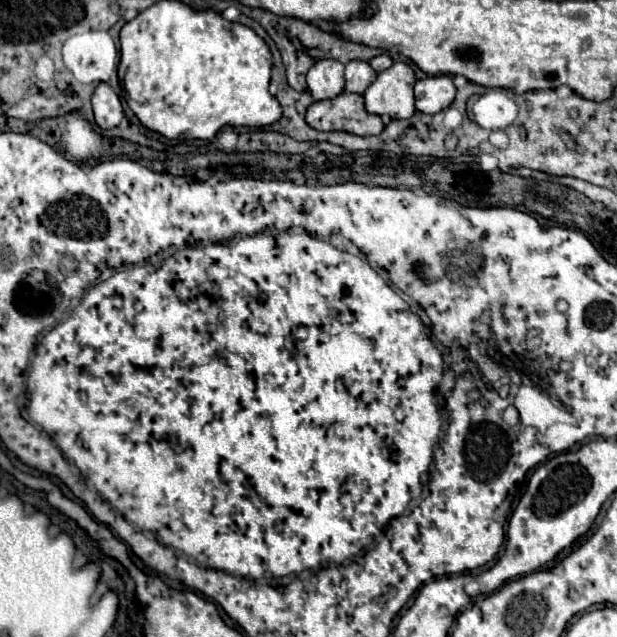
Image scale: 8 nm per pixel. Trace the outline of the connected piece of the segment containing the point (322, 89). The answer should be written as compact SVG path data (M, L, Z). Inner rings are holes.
M319 60L307 72L307 86L315 100L335 98L343 92L345 66L339 60Z

